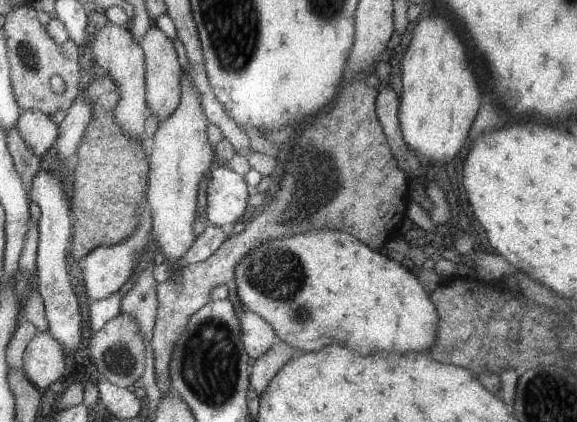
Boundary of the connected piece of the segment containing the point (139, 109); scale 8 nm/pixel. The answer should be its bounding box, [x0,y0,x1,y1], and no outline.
[90,19,145,139]

